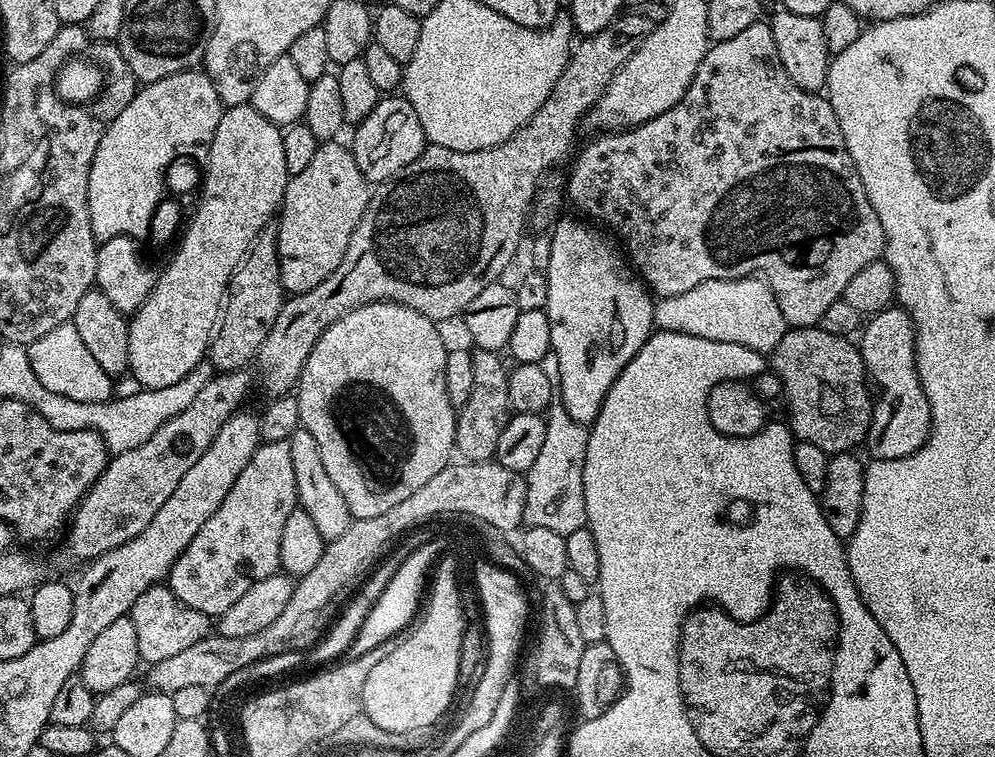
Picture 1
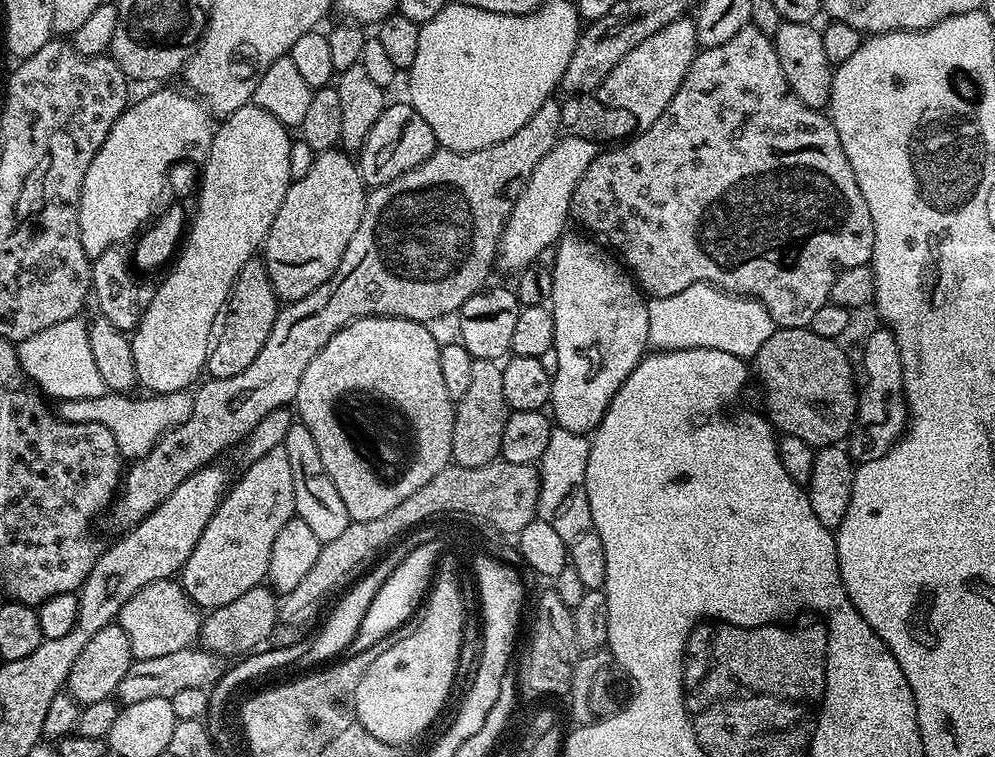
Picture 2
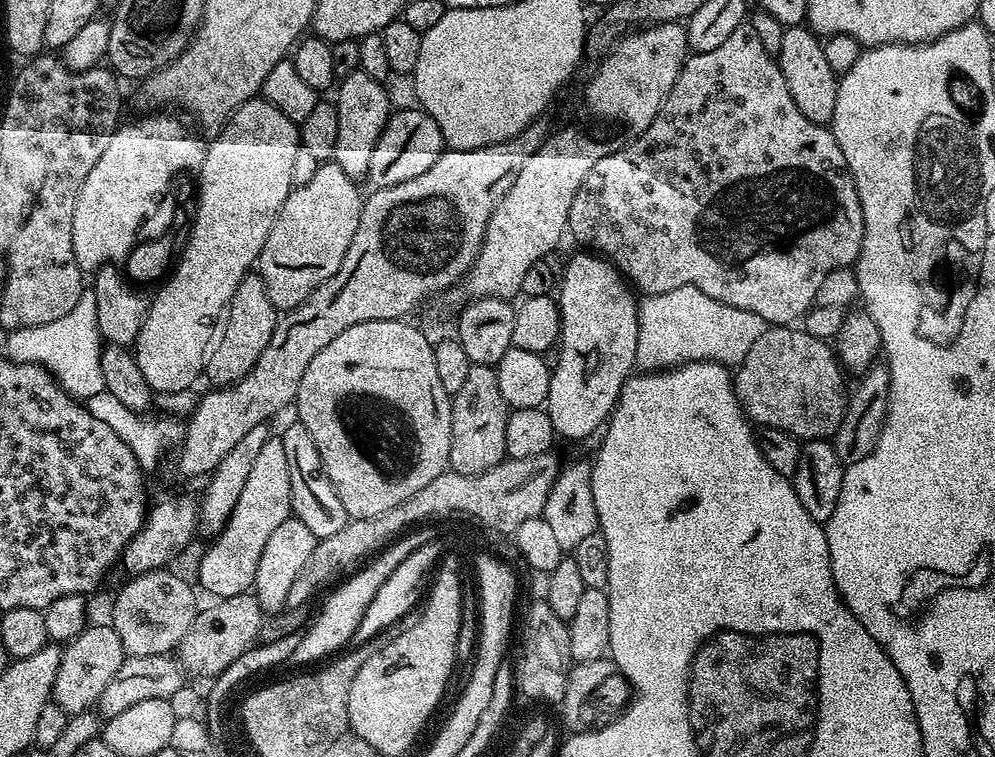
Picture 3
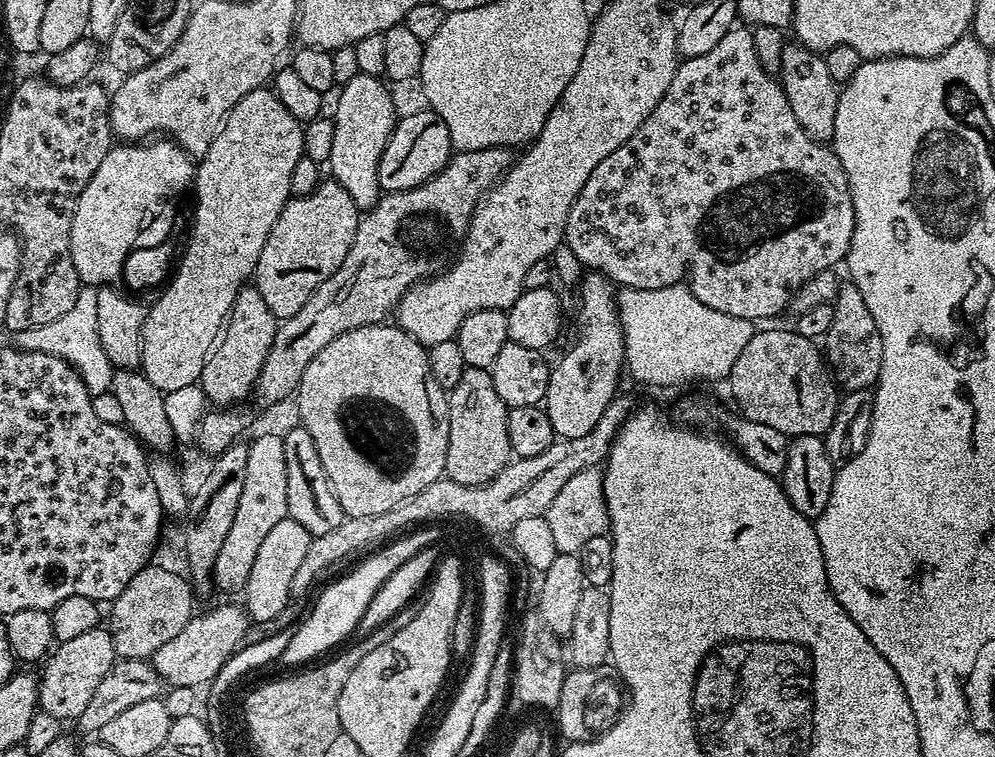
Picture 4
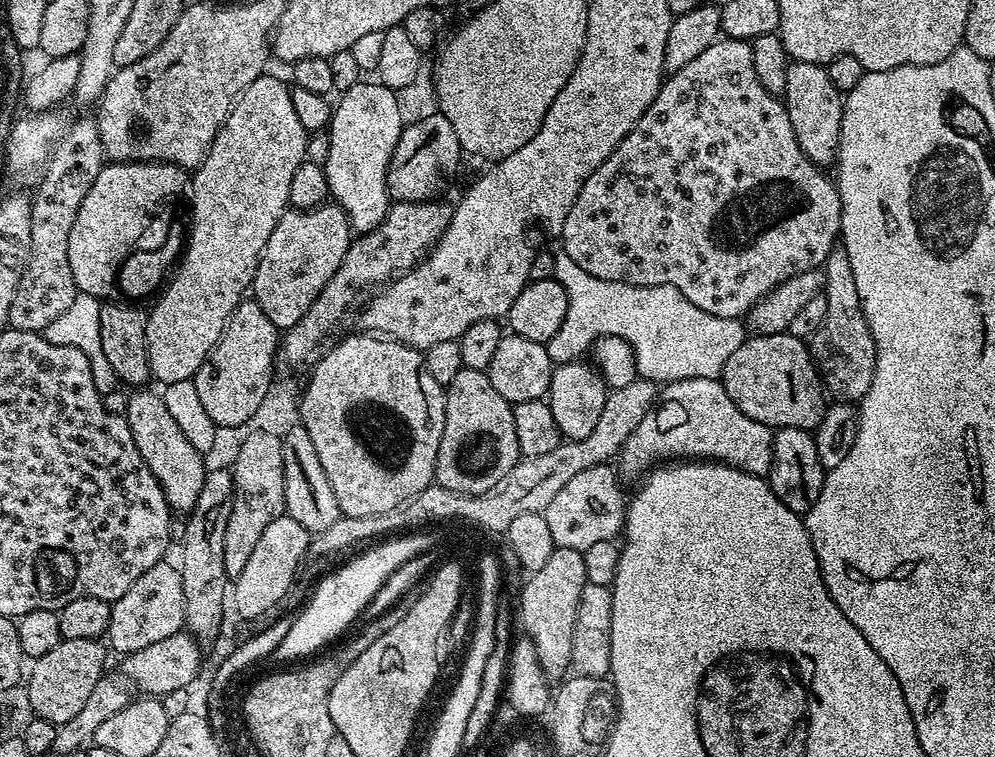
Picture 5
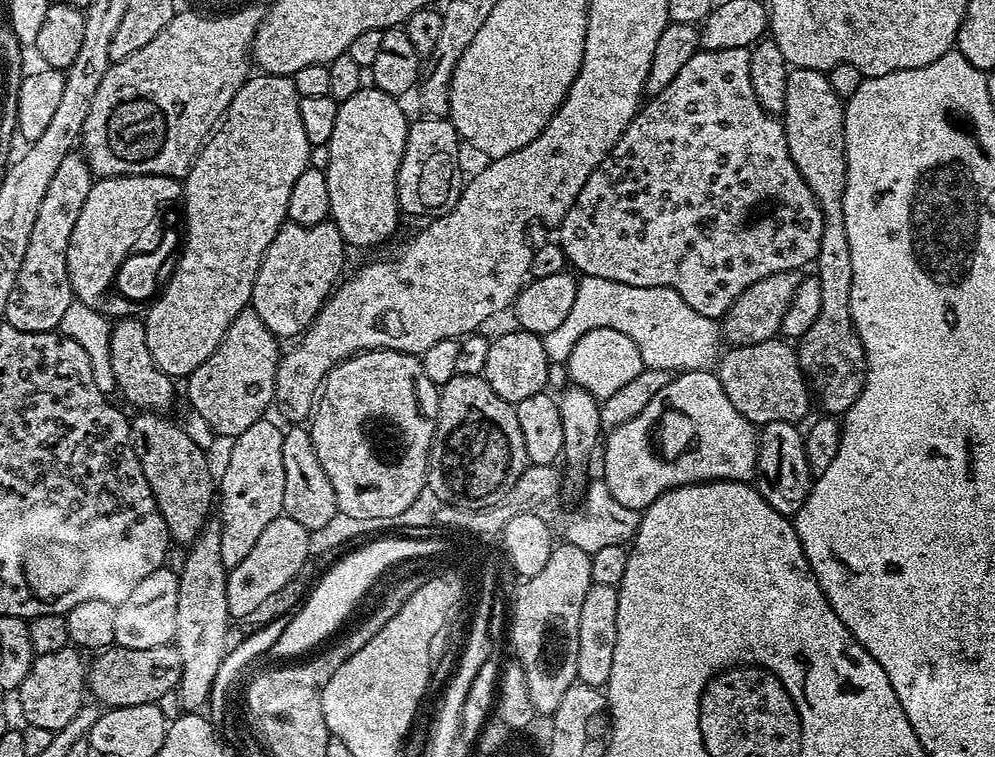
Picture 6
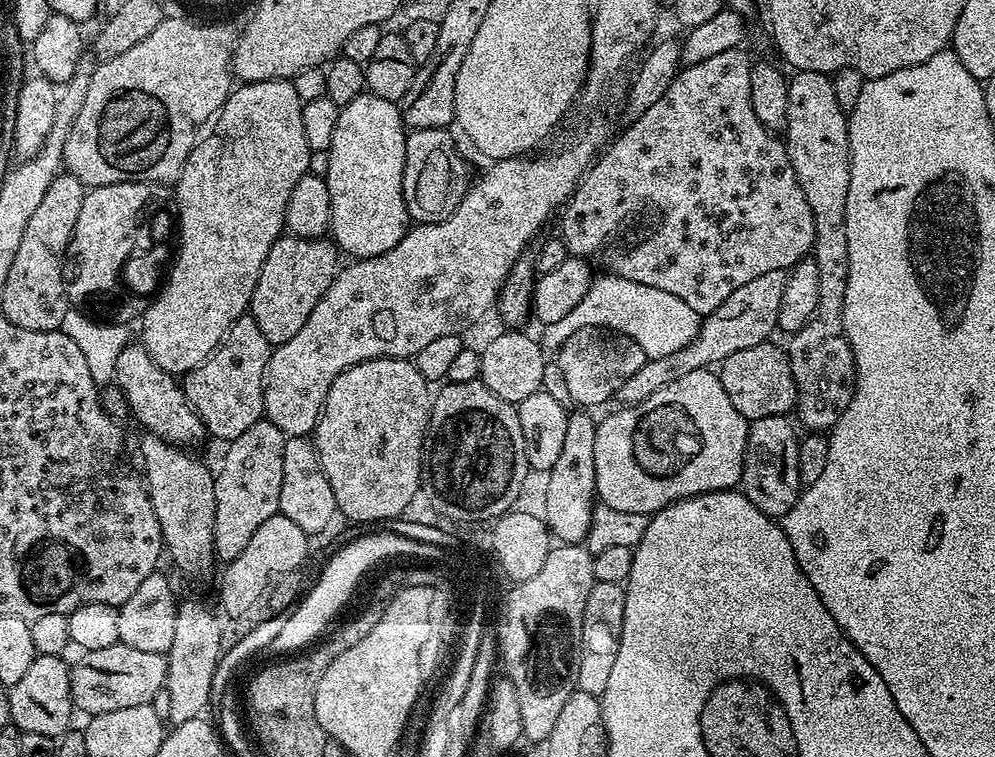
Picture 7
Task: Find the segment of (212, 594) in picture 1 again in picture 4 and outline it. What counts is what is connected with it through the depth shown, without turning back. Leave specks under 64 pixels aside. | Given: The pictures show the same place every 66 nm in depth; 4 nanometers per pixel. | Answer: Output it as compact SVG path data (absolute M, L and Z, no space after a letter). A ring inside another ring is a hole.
M278 431L264 432L261 436L256 436L248 444L248 454L246 456L246 482L242 482L242 498L238 502L238 511L234 513L234 523L230 525L230 534L222 542L222 550L218 552L218 558L214 564L212 580L214 584L224 592L239 593L244 587L244 583L250 578L250 569L254 567L254 558L258 555L258 550L262 542L266 539L266 534L270 534L273 526L278 526L278 522L289 519L288 503L286 502L286 446L284 437Z

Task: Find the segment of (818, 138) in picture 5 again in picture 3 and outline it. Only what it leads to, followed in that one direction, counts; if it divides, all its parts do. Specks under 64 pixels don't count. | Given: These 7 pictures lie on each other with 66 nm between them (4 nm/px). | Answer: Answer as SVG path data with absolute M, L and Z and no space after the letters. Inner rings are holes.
M807 26L785 27L778 63L782 70L782 78L786 78L786 90L790 90L790 98L794 98L794 106L798 106L798 110L802 110L806 118L827 125L832 119L834 102L838 98L838 74L830 70L830 65L826 62L821 37Z

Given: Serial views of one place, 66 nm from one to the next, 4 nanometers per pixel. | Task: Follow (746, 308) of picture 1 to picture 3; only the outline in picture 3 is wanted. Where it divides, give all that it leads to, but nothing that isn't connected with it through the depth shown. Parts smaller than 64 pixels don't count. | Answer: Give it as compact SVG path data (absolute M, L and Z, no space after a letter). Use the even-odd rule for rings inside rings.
M692 284L678 286L678 290L666 290L666 294L644 296L639 301L637 312L636 368L644 372L678 368L695 360L738 366L746 358L750 346L762 338L766 327L758 314L726 306L702 294L702 290Z

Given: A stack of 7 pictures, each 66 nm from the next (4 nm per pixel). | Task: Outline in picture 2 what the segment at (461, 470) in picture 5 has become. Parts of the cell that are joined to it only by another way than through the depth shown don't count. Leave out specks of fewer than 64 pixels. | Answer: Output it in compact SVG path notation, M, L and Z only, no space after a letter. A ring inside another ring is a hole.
M476 360L472 367L470 387L455 405L452 460L463 468L486 466L497 459L502 446L502 430L508 421L509 407L502 394L503 367L494 360Z

